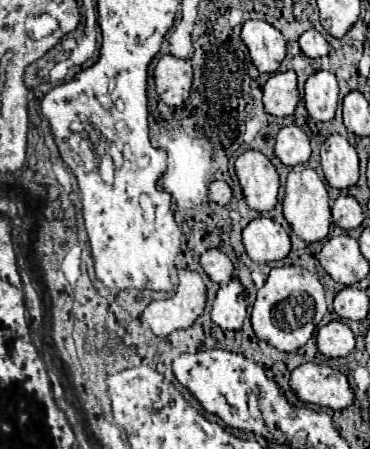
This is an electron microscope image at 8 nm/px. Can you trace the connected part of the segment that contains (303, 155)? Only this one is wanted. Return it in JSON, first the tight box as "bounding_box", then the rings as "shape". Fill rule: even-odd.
{"bounding_box":[274,124,310,166],"shape":[[[290,124],[278,132],[274,152],[286,166],[306,164],[310,158],[310,140],[296,124]]]}

